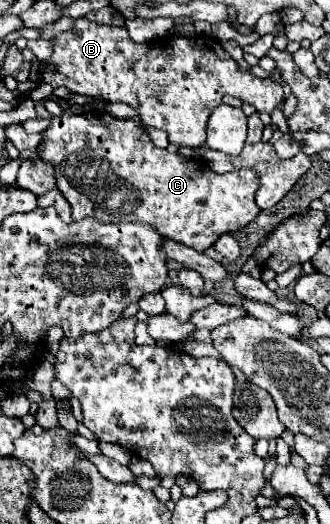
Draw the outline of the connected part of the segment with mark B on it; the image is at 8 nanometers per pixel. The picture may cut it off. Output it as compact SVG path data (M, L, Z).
M85 17L77 19L73 27L51 39L53 55L43 61L43 83L49 83L53 89L67 87L73 93L81 93L87 97L97 97L107 103L127 103L133 107L147 127L165 129L169 133L169 141L177 147L201 147L205 143L205 125L211 111L221 105L221 99L227 91L233 91L235 97L243 97L243 103L253 105L259 113L271 113L277 103L283 99L283 89L271 77L259 79L249 71L241 69L237 61L221 47L215 37L209 35L179 35L169 33L159 39L159 43L135 43L129 39L127 27L121 25L99 25Z

